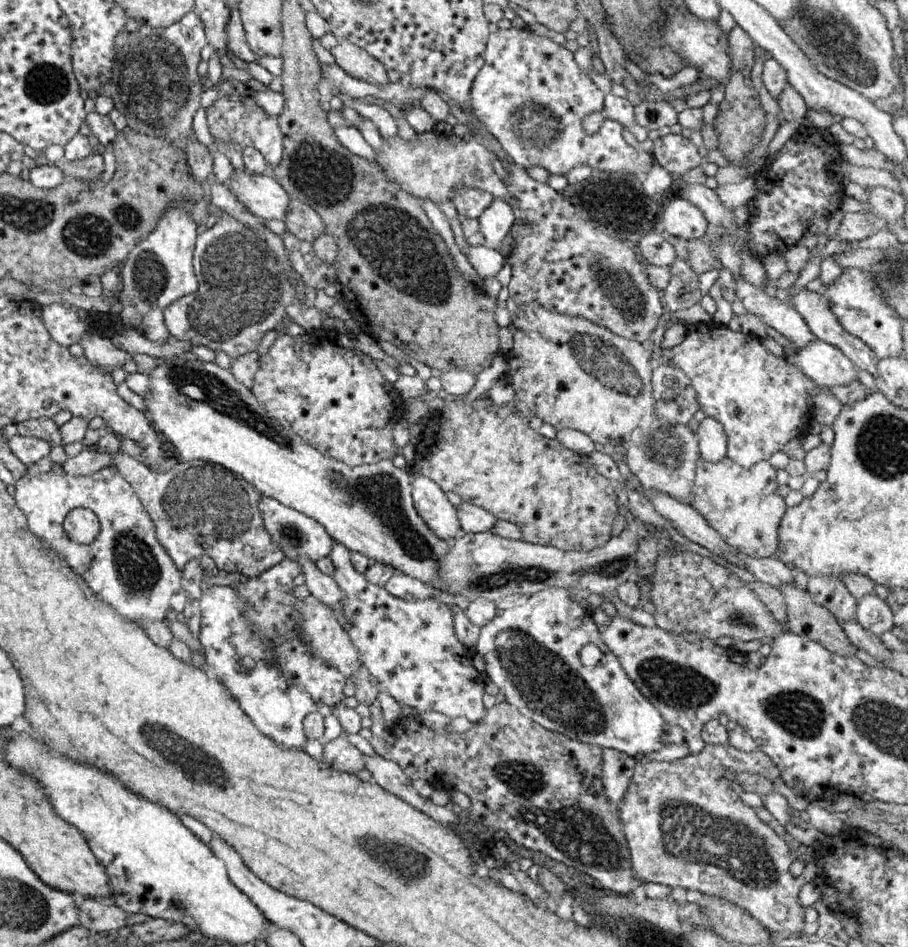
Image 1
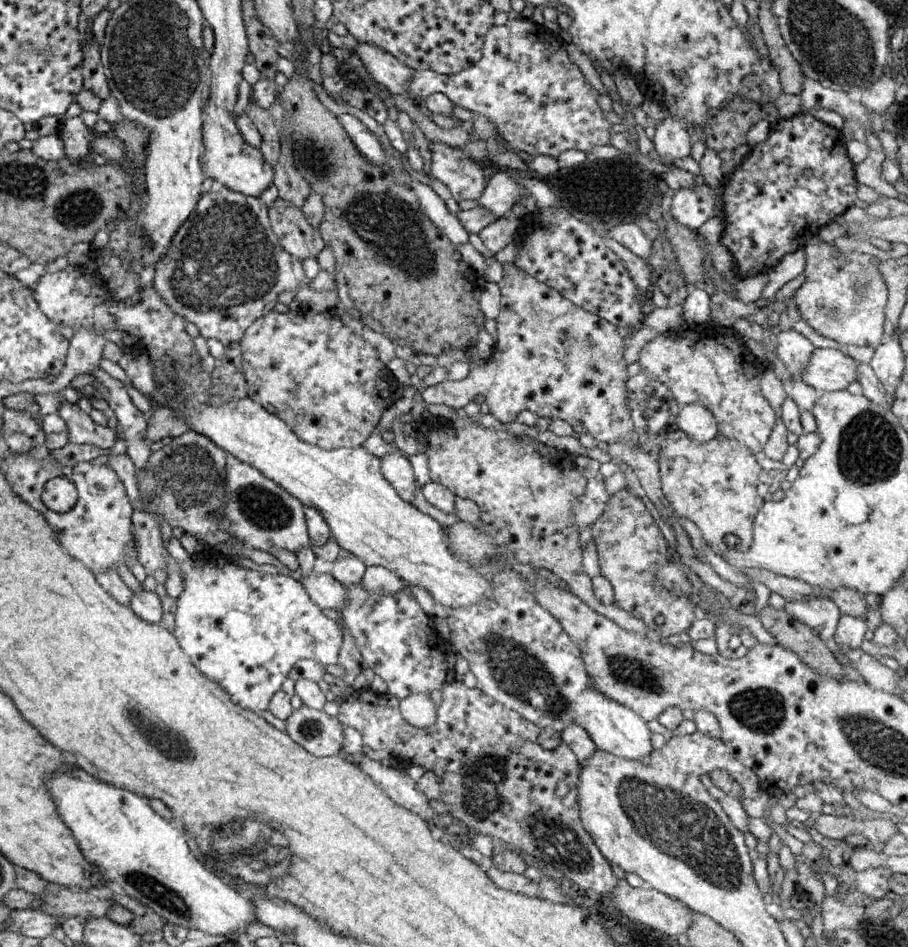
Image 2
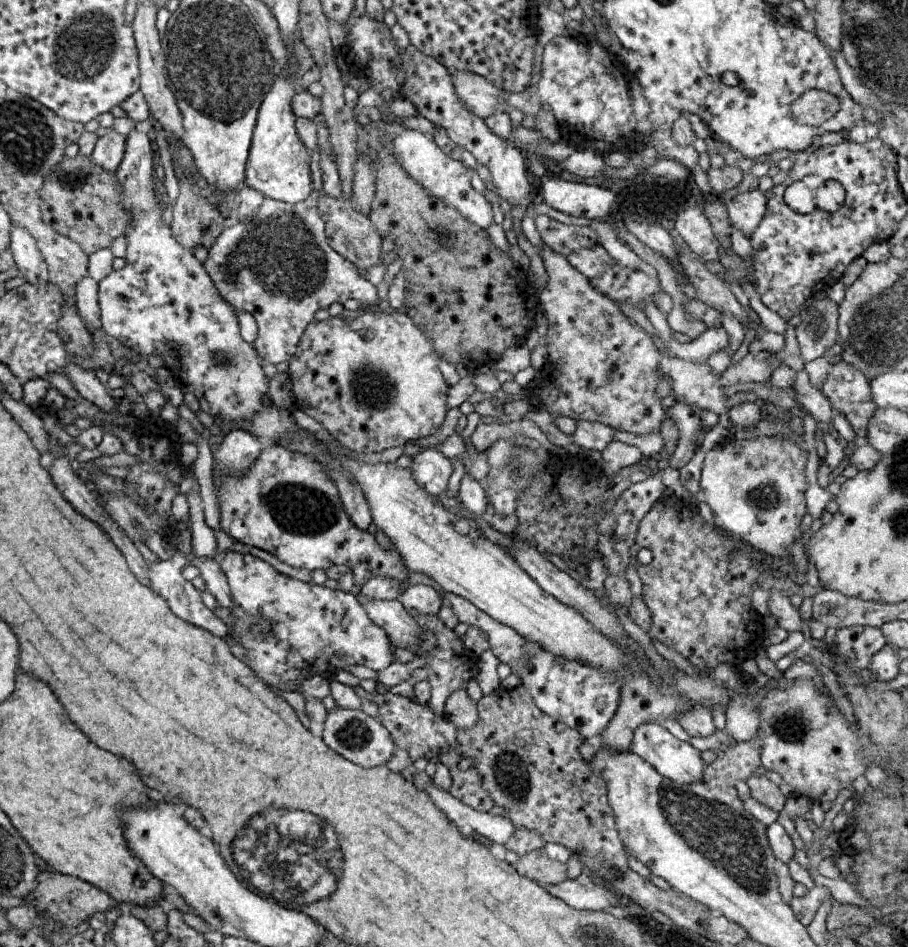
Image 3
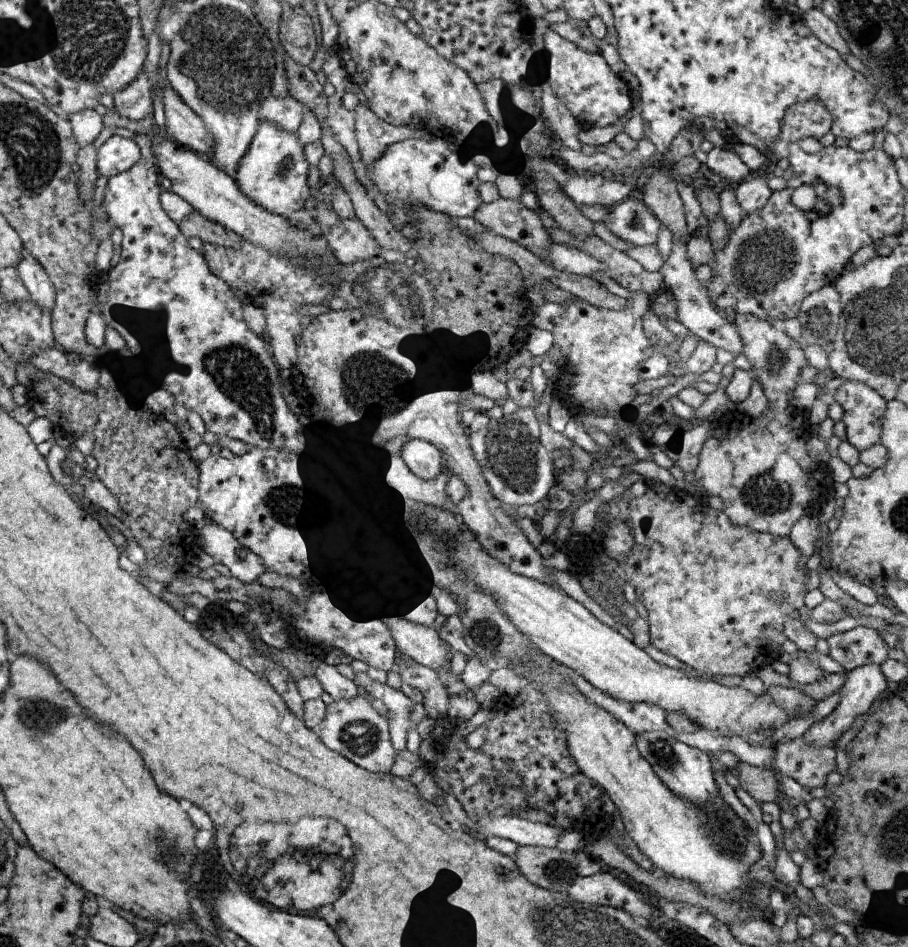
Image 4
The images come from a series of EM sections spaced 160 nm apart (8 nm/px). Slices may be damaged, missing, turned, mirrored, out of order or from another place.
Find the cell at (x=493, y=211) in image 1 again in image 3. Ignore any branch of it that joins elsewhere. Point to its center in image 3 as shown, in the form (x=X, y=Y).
(x=582, y=199)

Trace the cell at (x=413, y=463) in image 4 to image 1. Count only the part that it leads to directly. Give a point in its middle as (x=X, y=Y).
(x=440, y=516)

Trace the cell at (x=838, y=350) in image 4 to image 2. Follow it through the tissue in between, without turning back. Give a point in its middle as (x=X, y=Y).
(x=845, y=297)

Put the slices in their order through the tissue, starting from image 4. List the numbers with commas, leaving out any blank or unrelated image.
4, 3, 2, 1

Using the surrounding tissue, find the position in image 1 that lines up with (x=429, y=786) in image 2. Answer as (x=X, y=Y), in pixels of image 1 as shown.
(x=464, y=800)

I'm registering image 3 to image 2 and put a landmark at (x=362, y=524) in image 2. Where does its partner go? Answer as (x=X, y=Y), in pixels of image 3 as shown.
(x=404, y=532)

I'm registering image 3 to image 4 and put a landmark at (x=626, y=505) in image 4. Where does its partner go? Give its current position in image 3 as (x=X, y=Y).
(x=626, y=505)

